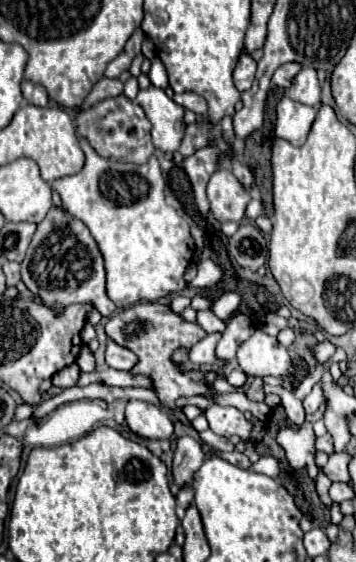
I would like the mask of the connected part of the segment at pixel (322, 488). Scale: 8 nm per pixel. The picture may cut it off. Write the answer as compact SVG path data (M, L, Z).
M318 468L318 476L317 480L315 482L316 491L322 501L322 503L327 506L331 501L327 499L327 492L326 492L326 486L327 484L332 484L332 481L325 475L325 473L322 471L322 468Z

